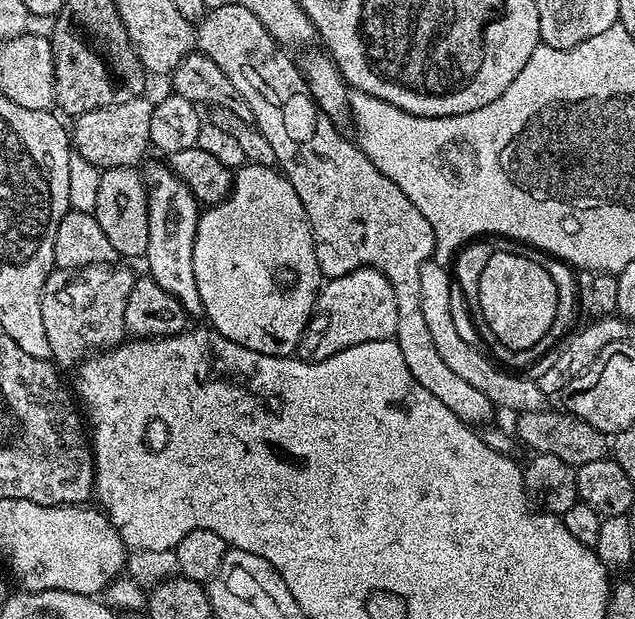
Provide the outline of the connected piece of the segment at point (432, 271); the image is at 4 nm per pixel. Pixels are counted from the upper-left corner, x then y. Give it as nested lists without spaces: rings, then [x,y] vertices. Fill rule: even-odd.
[[[429,261],[422,265],[420,270],[420,296],[422,297],[422,314],[426,321],[426,326],[430,333],[430,338],[434,340],[434,349],[438,349],[438,354],[442,356],[442,361],[453,373],[458,373],[462,381],[474,385],[497,408],[505,407],[511,413],[522,411],[539,411],[545,406],[546,396],[540,390],[539,382],[535,378],[523,379],[523,374],[509,373],[501,369],[491,358],[487,359],[478,348],[472,343],[467,343],[460,336],[460,327],[456,324],[456,315],[452,312],[452,291],[454,295],[454,279],[443,262]],[[504,370],[504,371],[499,371]],[[512,374],[512,375],[507,375]]]

